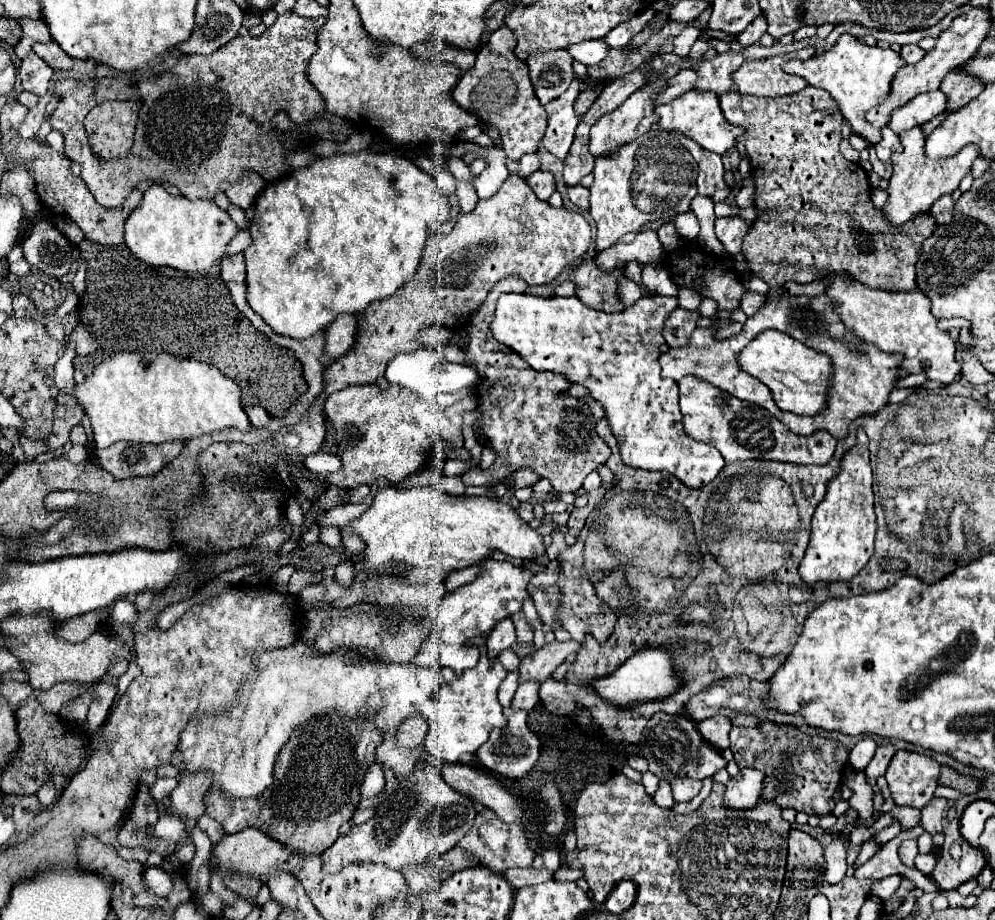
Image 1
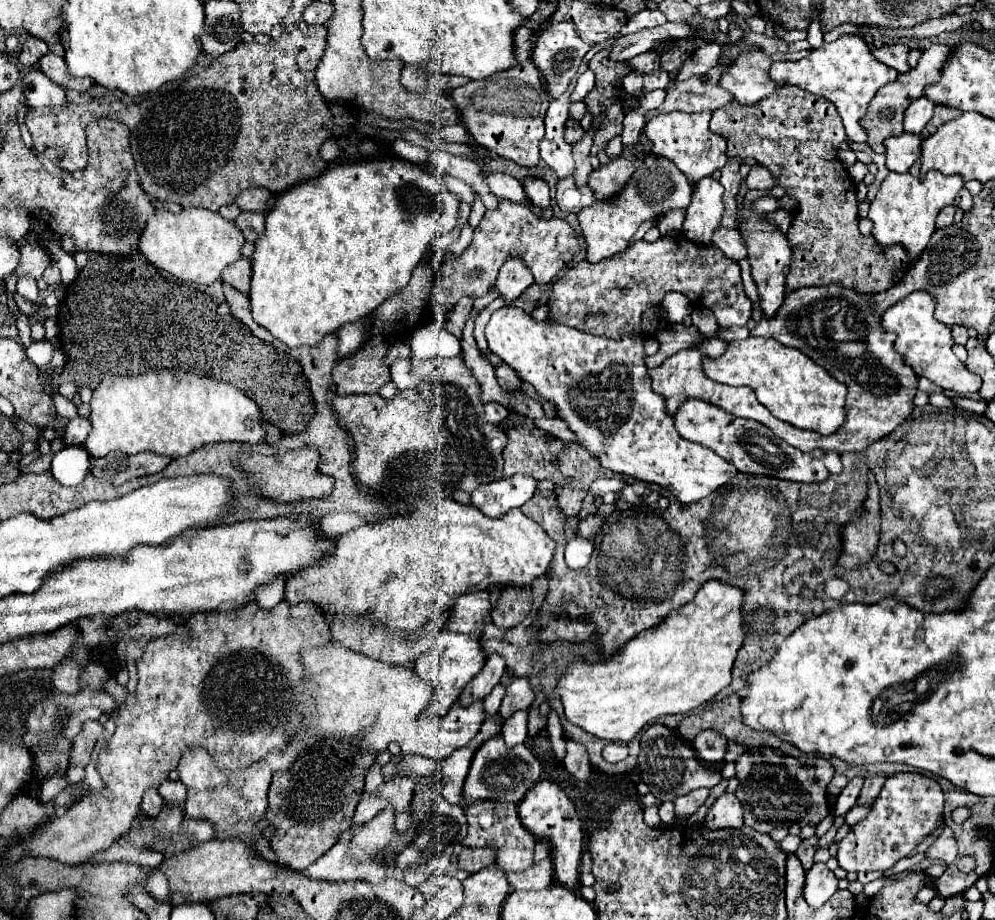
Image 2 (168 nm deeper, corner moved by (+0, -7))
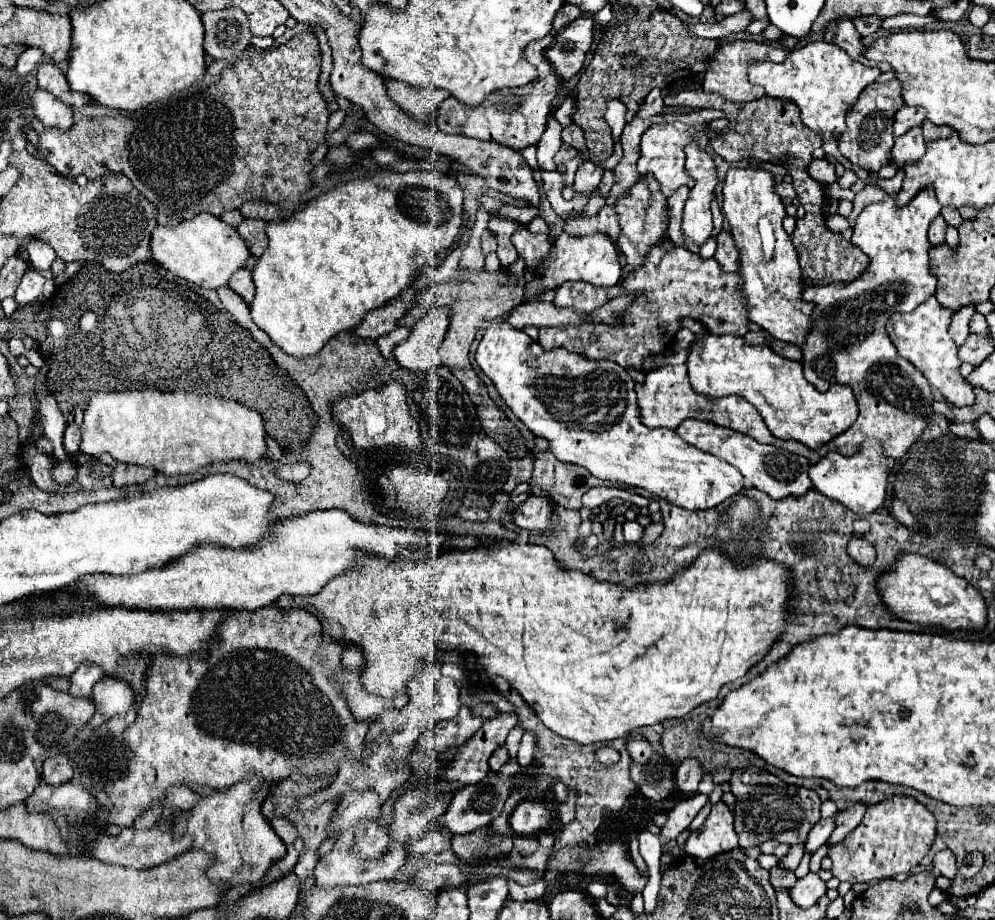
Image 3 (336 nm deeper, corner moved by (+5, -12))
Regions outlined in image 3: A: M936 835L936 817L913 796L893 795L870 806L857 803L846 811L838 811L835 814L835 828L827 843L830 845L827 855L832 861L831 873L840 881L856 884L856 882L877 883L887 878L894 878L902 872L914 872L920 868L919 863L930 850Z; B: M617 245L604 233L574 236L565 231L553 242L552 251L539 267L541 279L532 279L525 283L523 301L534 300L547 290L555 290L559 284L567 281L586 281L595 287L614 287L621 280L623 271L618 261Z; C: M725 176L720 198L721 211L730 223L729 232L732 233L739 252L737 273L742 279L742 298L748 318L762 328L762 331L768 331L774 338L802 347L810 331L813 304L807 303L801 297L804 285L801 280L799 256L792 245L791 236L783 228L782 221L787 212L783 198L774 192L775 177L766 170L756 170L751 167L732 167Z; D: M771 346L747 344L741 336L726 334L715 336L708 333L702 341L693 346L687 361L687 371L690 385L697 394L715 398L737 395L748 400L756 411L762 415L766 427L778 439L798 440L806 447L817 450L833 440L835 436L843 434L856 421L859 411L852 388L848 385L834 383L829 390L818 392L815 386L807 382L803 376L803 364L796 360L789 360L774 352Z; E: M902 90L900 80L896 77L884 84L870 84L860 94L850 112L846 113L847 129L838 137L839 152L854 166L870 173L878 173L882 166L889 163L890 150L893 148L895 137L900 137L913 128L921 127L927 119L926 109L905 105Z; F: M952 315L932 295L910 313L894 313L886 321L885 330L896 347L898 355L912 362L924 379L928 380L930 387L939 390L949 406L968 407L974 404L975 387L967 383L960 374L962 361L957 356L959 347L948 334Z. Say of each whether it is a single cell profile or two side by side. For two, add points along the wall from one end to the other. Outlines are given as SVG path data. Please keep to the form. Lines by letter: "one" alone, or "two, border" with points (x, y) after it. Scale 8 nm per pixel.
A: two, border (867, 806), (861, 820), (853, 829), (841, 840), (830, 845)
B: one
C: one
D: one
E: two, border (904, 104), (893, 116), (892, 130), (895, 136)
F: one

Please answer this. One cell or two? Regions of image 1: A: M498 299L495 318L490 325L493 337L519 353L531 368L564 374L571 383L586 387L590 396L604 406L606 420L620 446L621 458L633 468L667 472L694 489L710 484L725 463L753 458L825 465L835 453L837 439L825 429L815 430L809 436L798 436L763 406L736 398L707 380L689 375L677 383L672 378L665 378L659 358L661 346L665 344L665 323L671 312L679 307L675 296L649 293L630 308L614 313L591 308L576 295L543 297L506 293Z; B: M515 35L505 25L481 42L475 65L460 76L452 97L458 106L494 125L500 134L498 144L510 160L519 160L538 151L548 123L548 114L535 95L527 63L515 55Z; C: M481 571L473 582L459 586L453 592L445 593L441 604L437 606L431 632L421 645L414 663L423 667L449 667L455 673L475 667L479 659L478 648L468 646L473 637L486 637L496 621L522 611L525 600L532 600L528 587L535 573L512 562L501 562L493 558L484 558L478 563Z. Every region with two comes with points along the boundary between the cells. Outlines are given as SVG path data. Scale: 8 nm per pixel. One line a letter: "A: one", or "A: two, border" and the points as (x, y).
A: two, border (678, 383), (678, 404), (682, 416), (683, 430), (698, 441), (710, 443), (726, 462)
B: one
C: one

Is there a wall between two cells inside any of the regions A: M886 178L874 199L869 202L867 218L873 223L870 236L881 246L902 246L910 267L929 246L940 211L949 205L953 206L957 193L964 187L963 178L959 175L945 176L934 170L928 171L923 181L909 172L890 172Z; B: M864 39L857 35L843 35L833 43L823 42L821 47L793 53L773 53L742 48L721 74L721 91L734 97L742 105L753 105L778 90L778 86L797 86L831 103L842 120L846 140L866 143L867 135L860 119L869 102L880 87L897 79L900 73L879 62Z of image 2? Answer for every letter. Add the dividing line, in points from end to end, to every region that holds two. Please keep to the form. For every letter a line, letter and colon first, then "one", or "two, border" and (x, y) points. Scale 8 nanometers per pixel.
A: one
B: two, border (807, 51), (798, 60), (779, 59), (769, 67), (767, 76), (777, 86)

